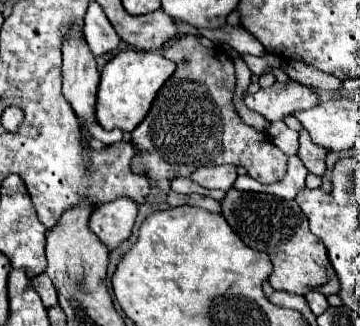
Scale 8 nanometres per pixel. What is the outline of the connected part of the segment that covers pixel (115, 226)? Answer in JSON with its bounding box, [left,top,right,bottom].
[91,198,137,250]

